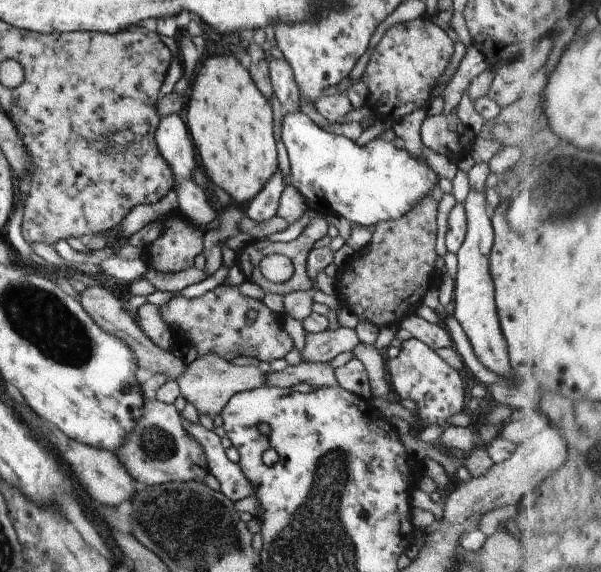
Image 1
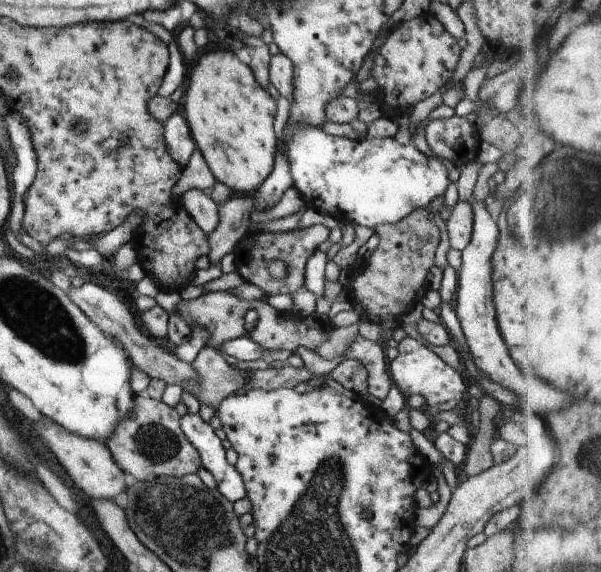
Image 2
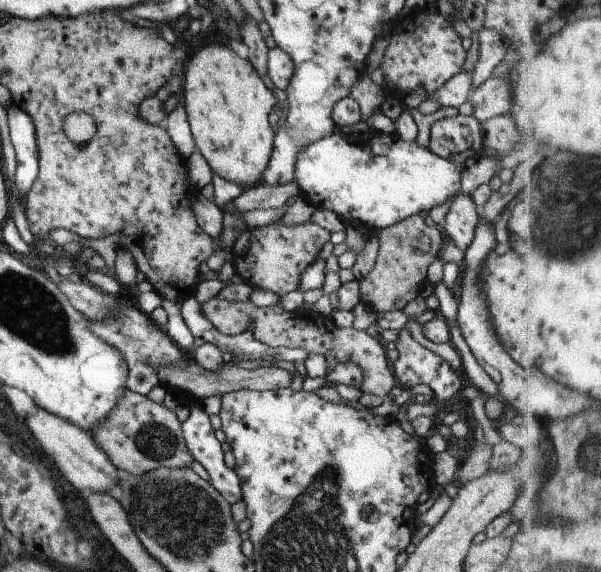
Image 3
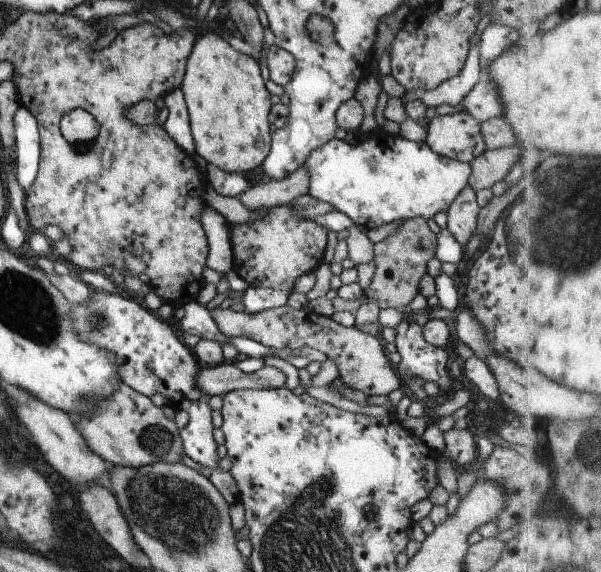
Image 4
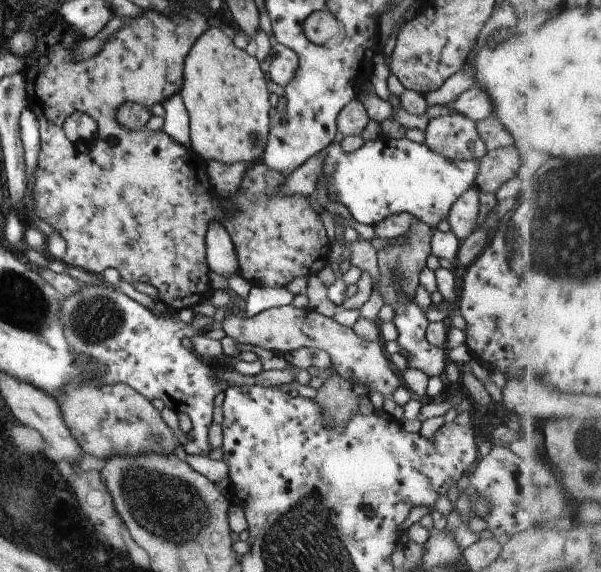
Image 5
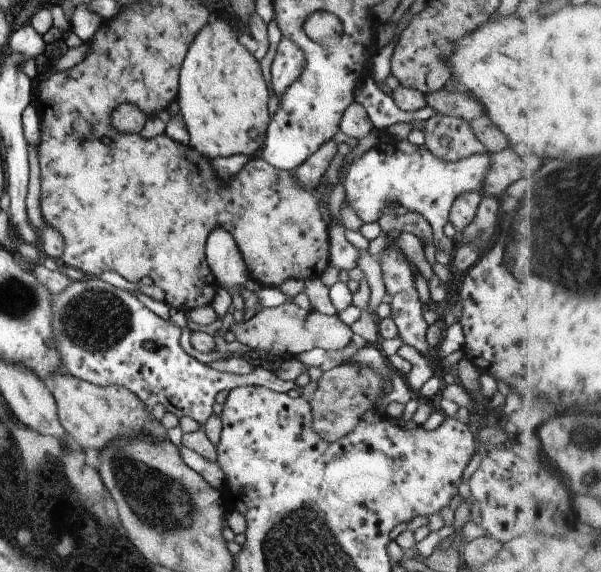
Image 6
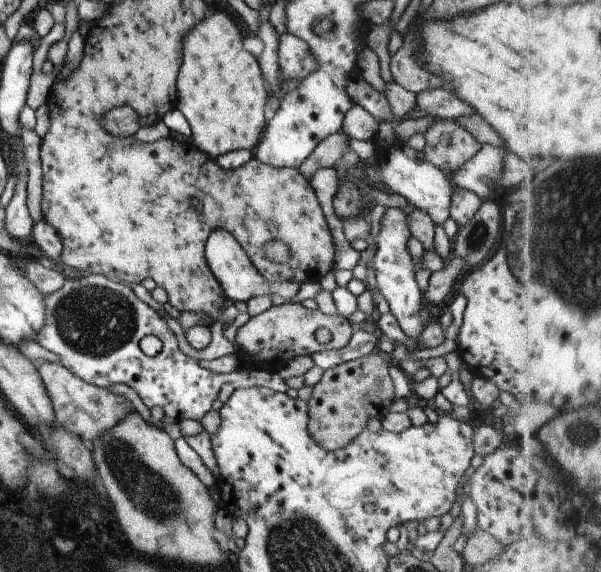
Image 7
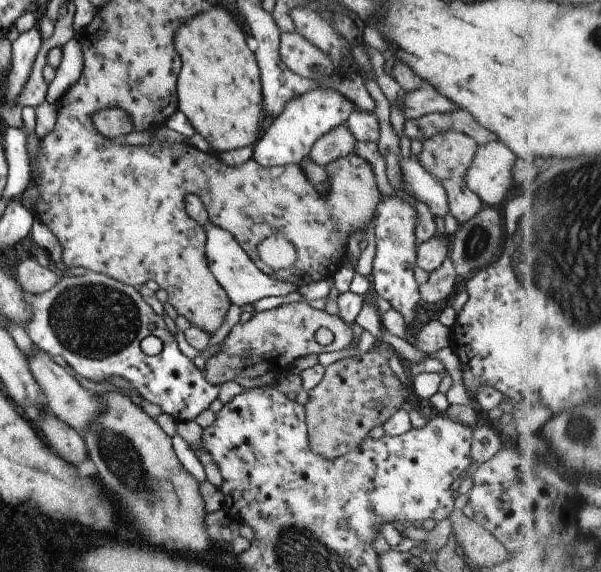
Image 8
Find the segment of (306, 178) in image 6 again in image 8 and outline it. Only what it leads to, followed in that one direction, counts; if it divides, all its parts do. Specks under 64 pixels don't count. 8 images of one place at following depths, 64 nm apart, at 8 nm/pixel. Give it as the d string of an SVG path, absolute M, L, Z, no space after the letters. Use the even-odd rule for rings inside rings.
M339 124L318 138L309 152L310 160L324 167L342 156L351 154L356 141L350 128L346 124Z

